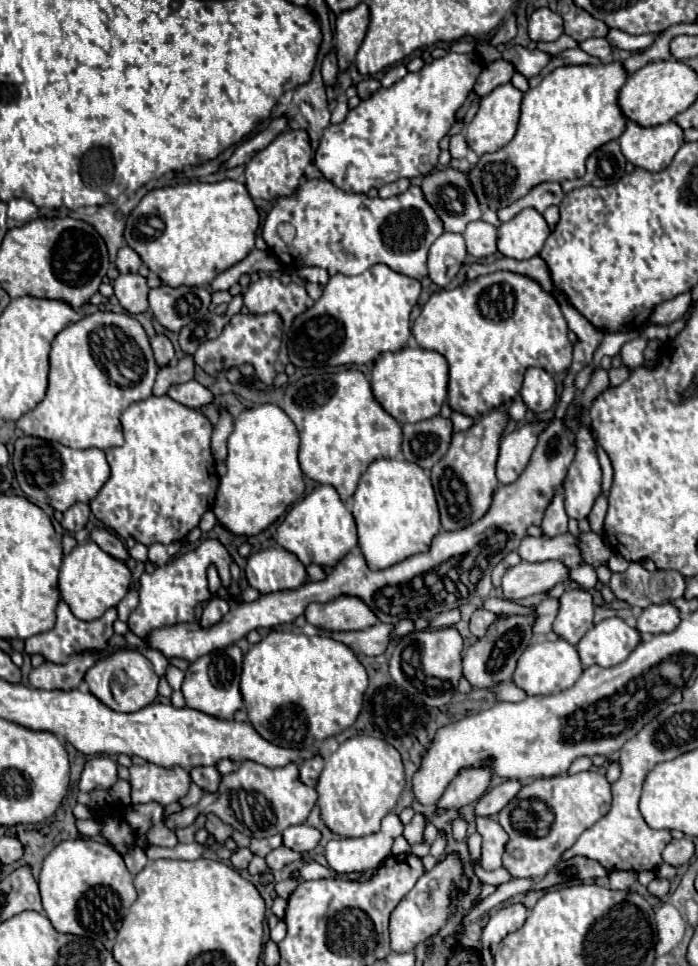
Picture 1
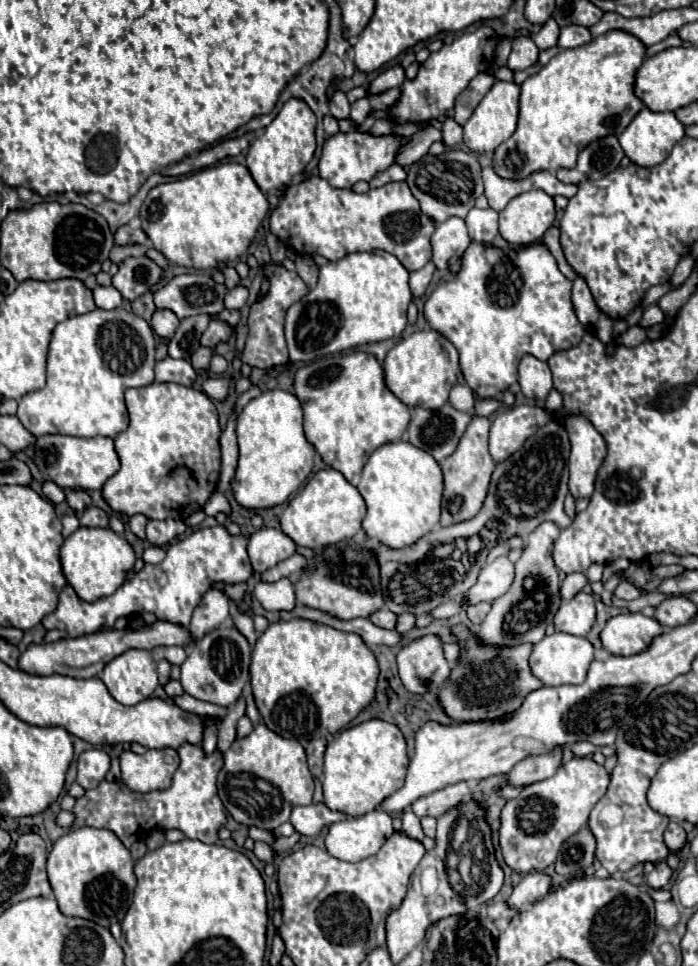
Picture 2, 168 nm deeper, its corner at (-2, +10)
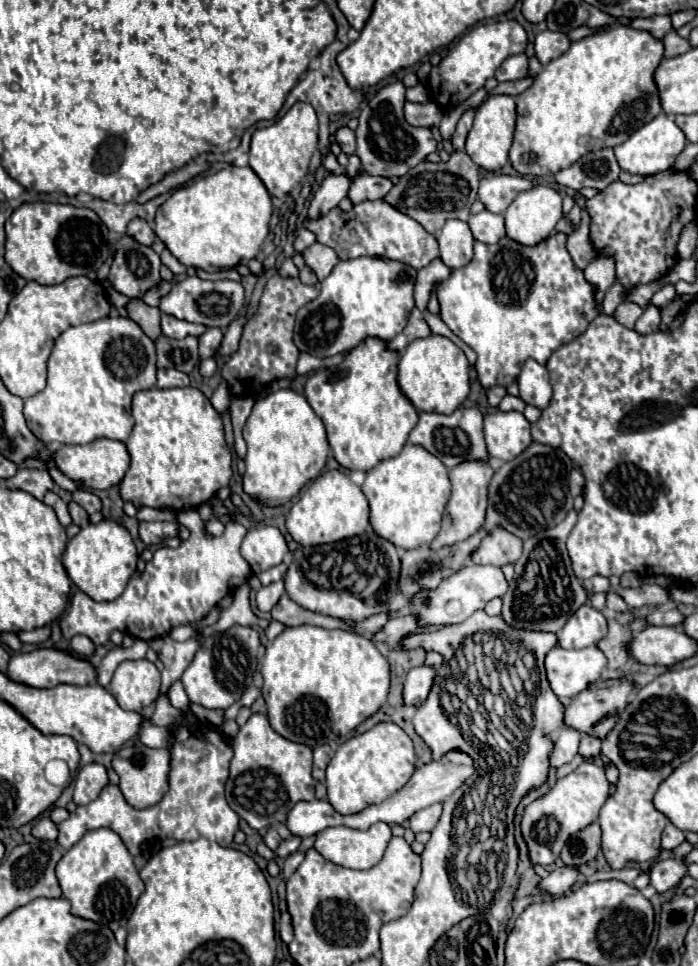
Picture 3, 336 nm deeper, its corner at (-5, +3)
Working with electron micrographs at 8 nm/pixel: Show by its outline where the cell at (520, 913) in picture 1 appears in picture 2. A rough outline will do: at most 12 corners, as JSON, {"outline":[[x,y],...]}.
{"outline":[[529,872],[507,904],[523,910],[551,890],[551,876]]}

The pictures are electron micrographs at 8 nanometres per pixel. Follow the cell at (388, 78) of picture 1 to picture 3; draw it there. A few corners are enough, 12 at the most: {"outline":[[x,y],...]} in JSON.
{"outline":[[382,87],[358,117],[370,175],[402,177],[436,151],[426,127],[404,119],[406,87]]}

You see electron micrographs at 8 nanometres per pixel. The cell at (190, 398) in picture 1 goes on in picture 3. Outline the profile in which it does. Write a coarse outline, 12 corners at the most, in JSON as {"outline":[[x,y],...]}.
{"outline":[[158,369],[156,387],[188,387],[184,371]]}

